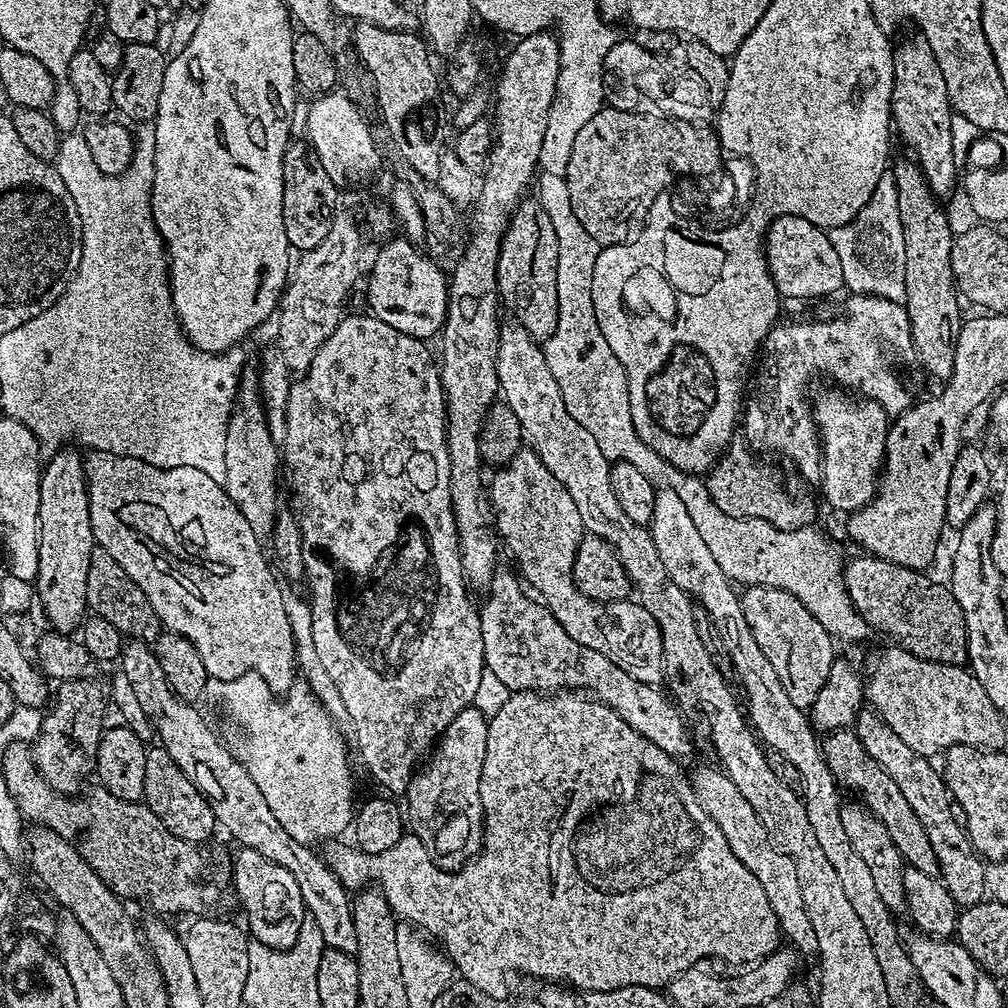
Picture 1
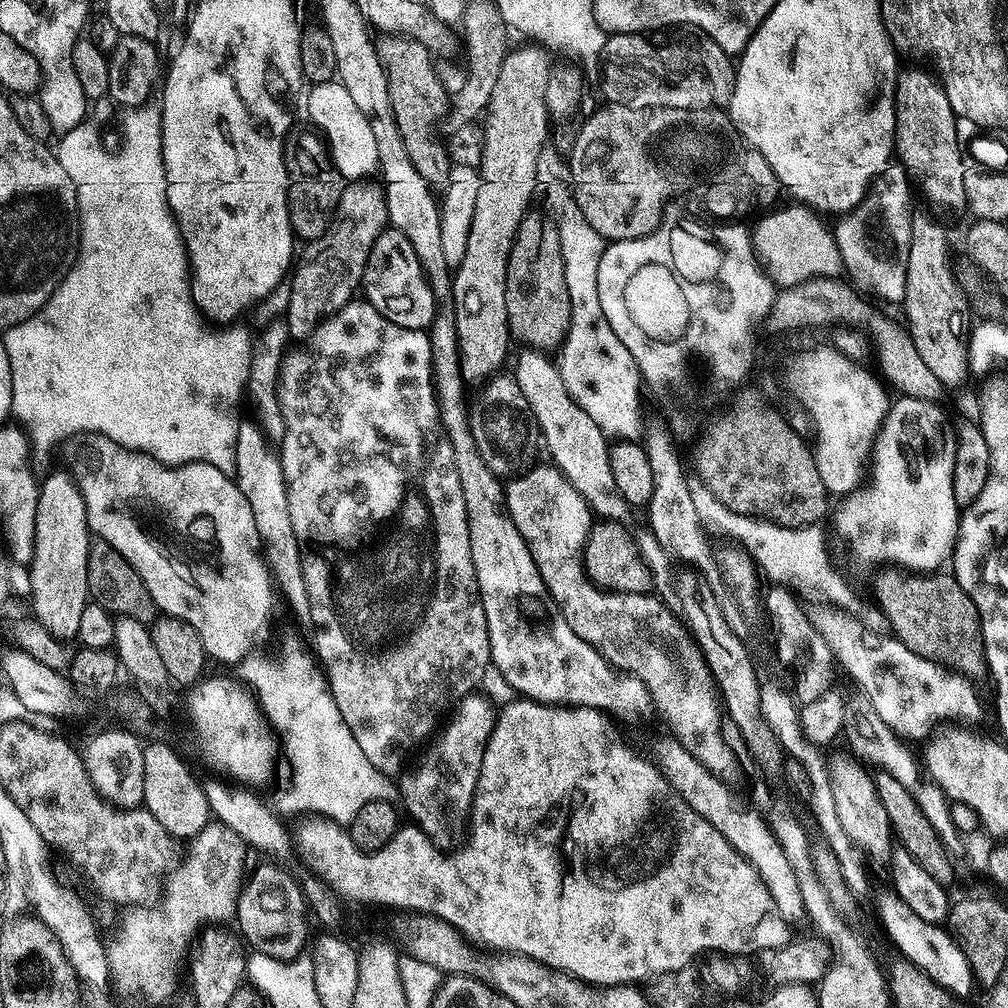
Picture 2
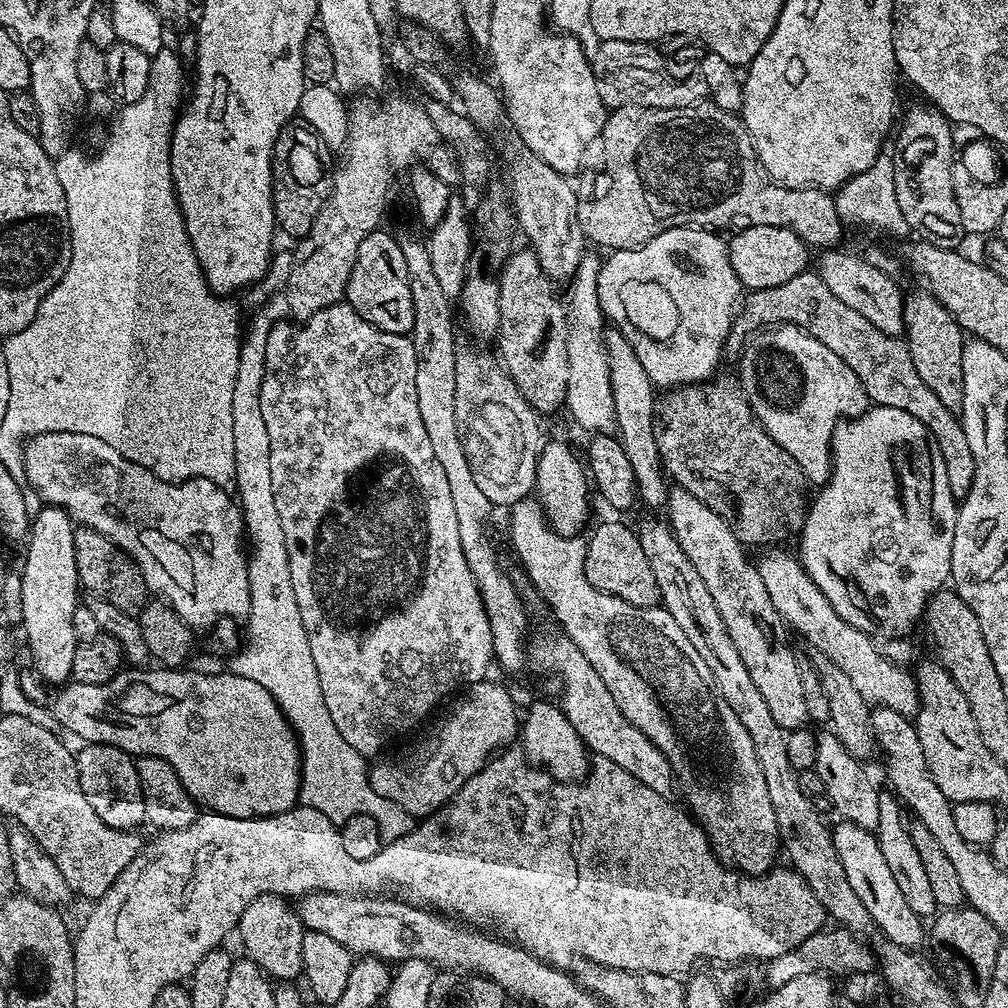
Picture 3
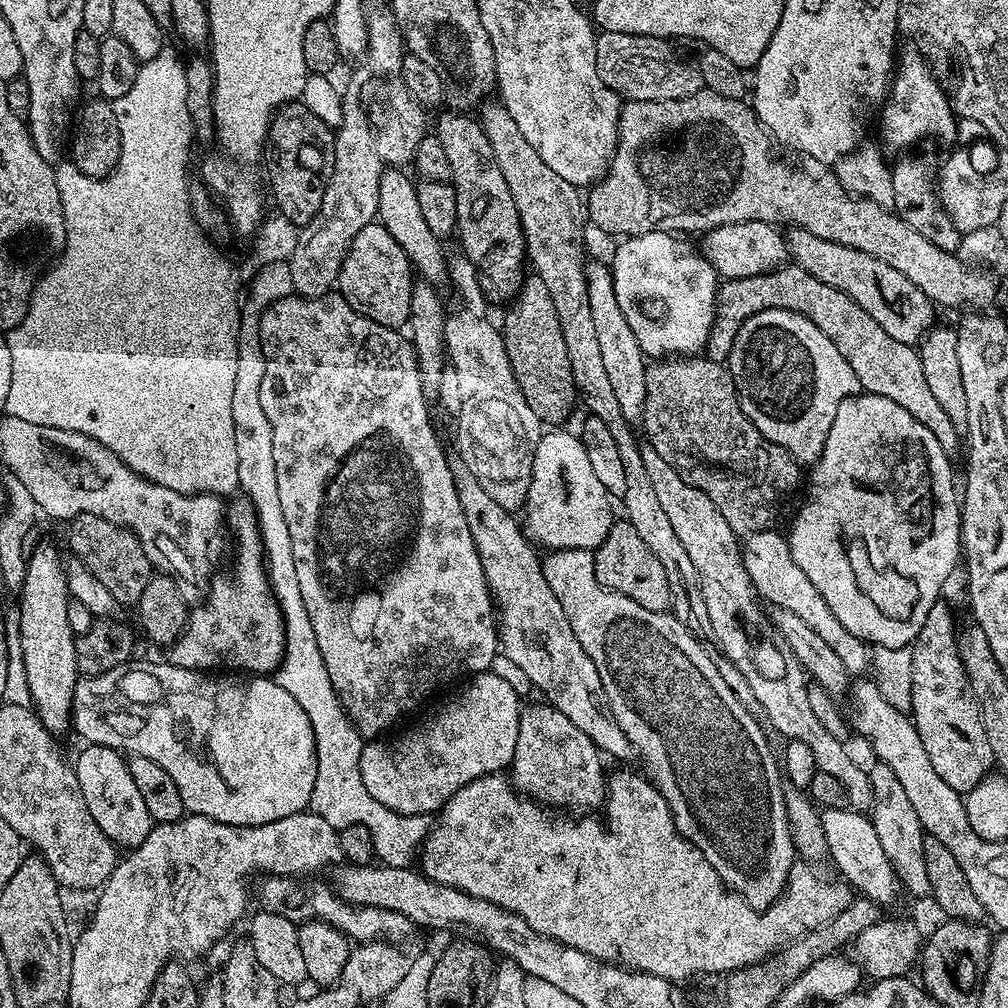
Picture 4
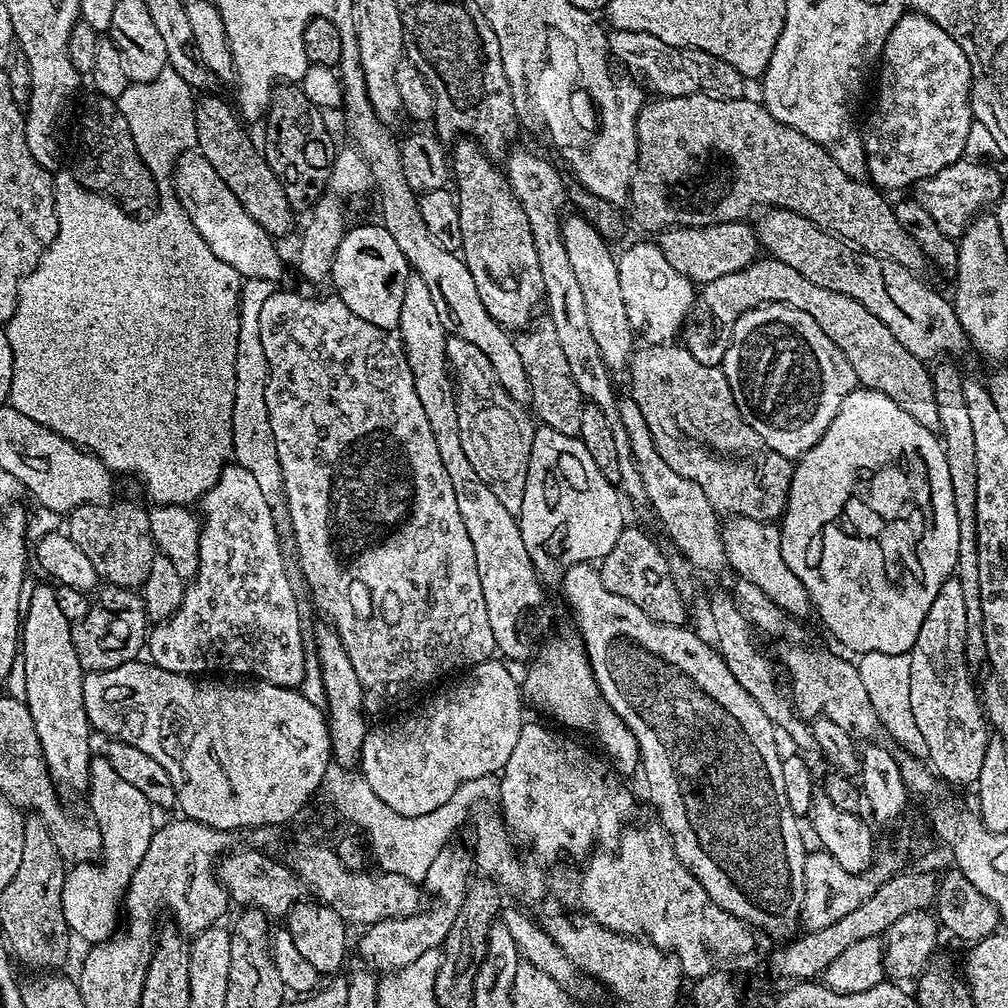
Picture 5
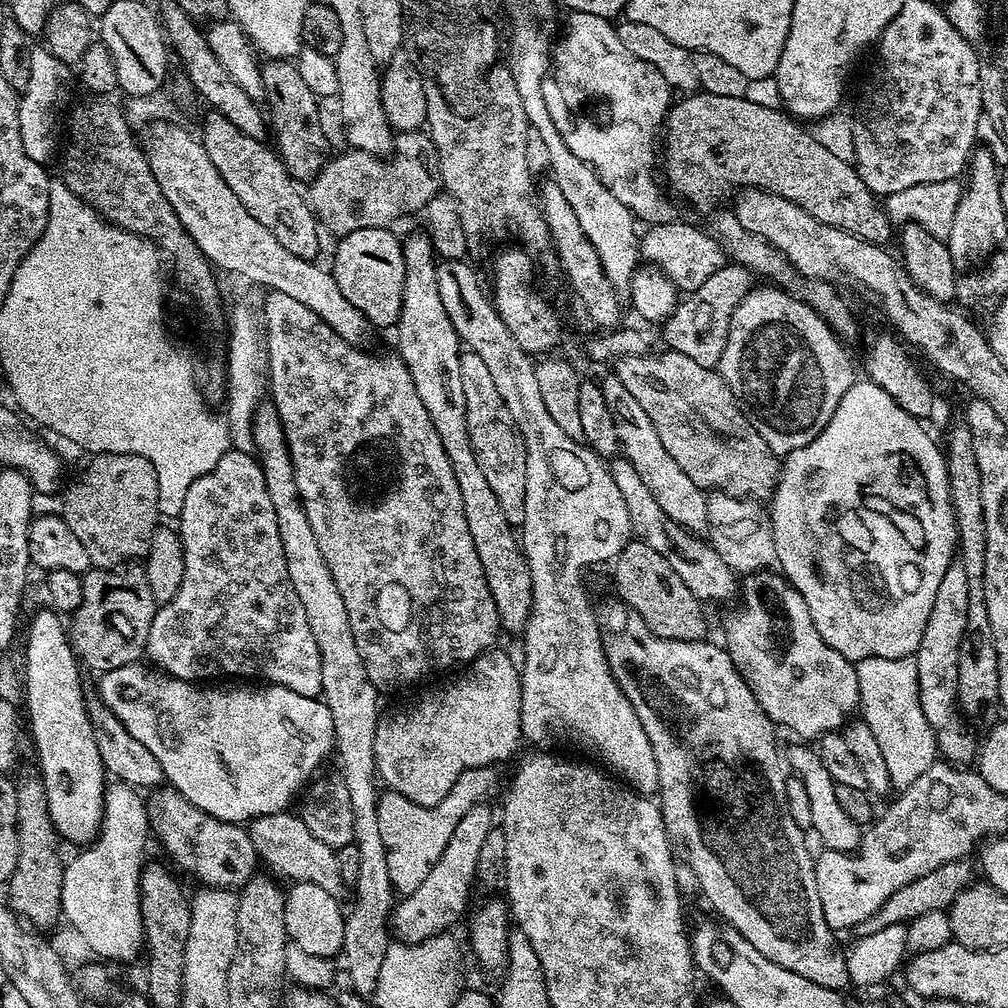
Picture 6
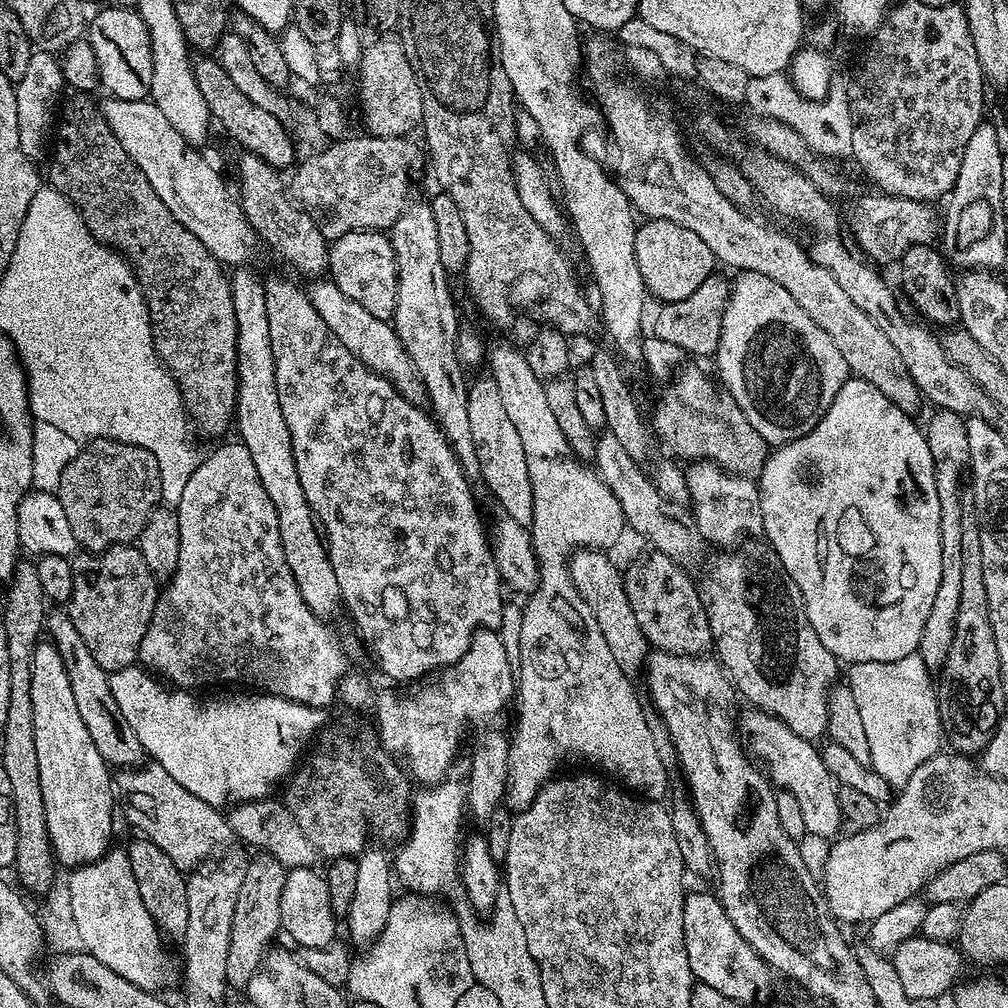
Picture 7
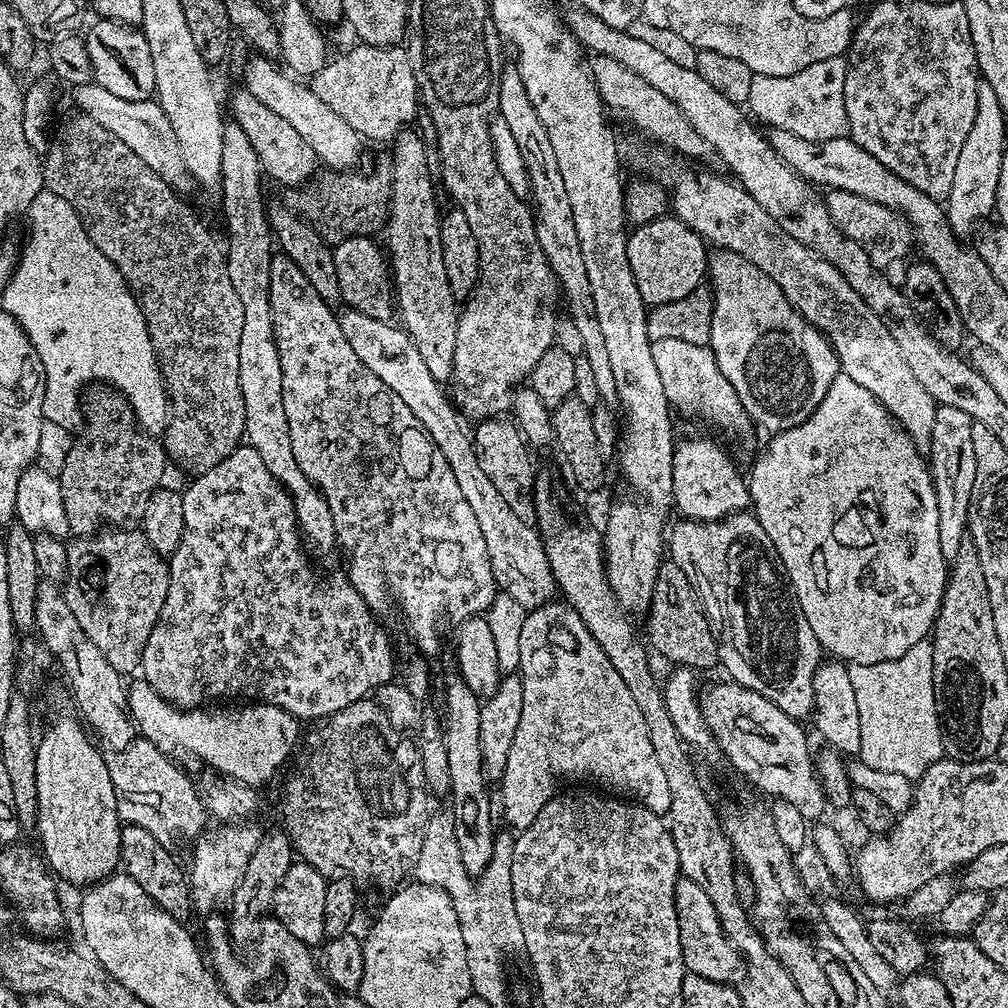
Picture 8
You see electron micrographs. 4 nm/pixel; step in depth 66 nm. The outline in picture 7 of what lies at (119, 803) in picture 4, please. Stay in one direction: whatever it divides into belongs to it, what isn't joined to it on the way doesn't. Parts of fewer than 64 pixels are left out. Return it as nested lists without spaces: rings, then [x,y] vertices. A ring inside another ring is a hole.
[[[120,848],[109,849],[107,855],[92,864],[83,864],[75,869],[68,878],[70,895],[72,897],[72,911],[77,923],[84,949],[100,962],[110,967],[110,970],[122,976],[128,982],[133,982],[140,989],[147,992],[162,992],[180,980],[180,964],[170,956],[163,942],[164,936],[153,920],[153,916],[146,909],[142,901],[142,894],[138,891],[137,879],[134,878],[130,867],[127,851]]]

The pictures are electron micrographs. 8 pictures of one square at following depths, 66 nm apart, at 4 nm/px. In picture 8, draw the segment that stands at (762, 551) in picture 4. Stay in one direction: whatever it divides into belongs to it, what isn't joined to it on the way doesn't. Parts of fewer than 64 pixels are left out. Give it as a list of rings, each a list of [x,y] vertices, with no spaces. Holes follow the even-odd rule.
[[[680,440],[676,445],[674,450],[674,490],[672,491],[672,503],[674,505],[675,511],[680,511],[681,517],[687,518],[689,520],[723,520],[724,517],[733,515],[738,512],[745,511],[749,507],[750,501],[748,498],[748,481],[746,479],[745,473],[739,472],[736,469],[736,464],[715,444],[712,440]]]

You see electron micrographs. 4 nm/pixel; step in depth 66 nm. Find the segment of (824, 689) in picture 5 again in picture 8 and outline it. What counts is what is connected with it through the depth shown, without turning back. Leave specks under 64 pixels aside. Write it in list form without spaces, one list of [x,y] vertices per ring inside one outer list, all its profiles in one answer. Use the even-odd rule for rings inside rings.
[[[747,511],[726,516],[723,520],[689,520],[684,518],[679,522],[681,524],[674,525],[675,523],[673,523],[671,525],[670,535],[666,540],[666,552],[671,563],[677,564],[682,570],[682,574],[686,574],[686,578],[690,578],[696,588],[696,595],[700,597],[700,602],[704,605],[705,612],[708,613],[708,625],[712,627],[712,633],[718,642],[718,654],[722,668],[725,668],[732,675],[729,677],[735,683],[762,694],[762,698],[770,698],[770,702],[774,702],[774,706],[778,710],[782,710],[782,714],[790,714],[790,718],[801,722],[807,721],[807,716],[809,719],[814,712],[814,674],[822,663],[822,649],[818,638],[814,638],[814,630],[810,630],[810,622],[806,622],[806,614],[802,614],[802,606],[798,606],[798,598],[792,590],[792,585],[788,583],[788,576],[778,558],[778,550],[774,550],[774,542],[770,542],[766,530],[762,530],[755,515],[749,514]]]

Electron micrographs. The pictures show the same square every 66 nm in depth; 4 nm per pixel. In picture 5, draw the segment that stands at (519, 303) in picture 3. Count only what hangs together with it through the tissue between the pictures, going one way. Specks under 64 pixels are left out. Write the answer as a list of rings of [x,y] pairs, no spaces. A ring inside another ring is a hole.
[[[550,322],[543,323],[537,323],[515,337],[516,349],[522,357],[522,364],[526,366],[526,378],[530,382],[530,408],[535,415],[536,412],[540,415],[539,423],[543,427],[558,430],[558,434],[579,437],[586,401],[578,390],[578,382],[574,382],[574,374],[570,374],[566,353],[562,351],[562,346],[558,346],[554,326]]]

